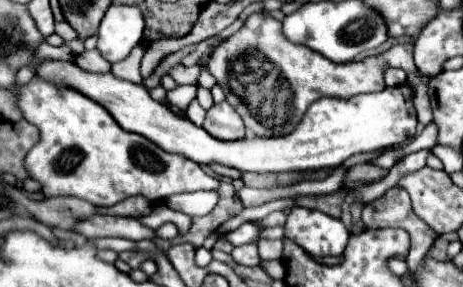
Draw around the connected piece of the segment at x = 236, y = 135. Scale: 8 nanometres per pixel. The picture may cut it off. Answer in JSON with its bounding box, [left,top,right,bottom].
[202,101,246,141]

